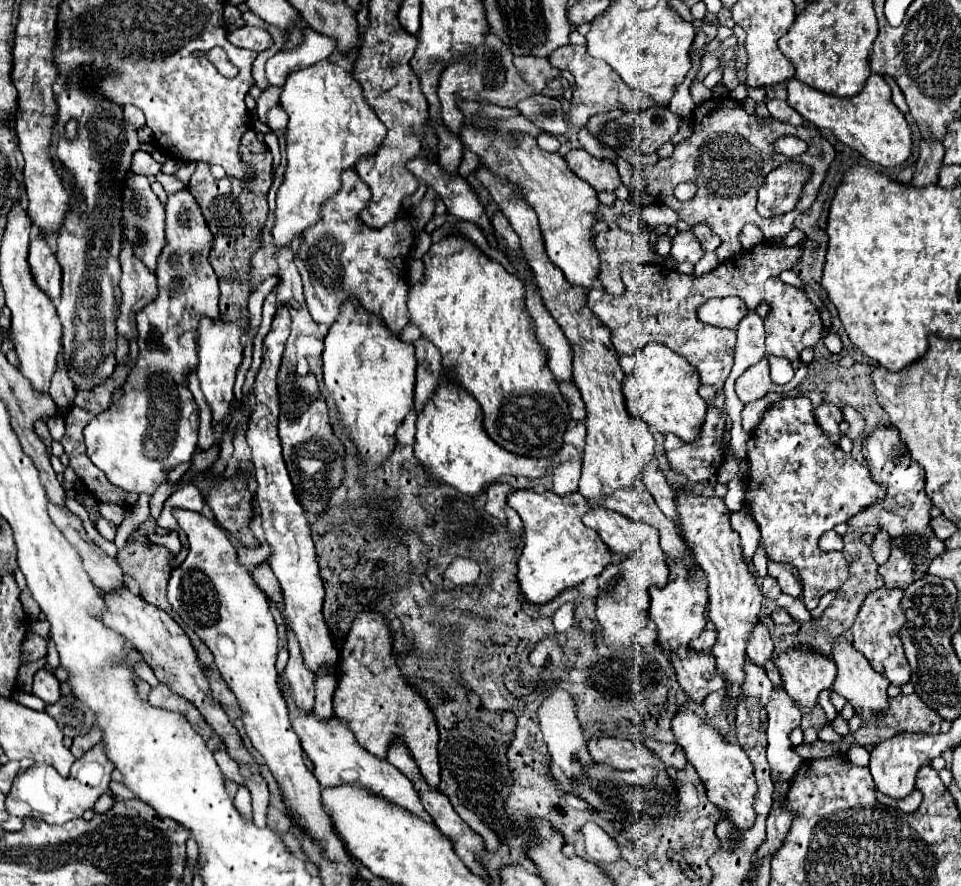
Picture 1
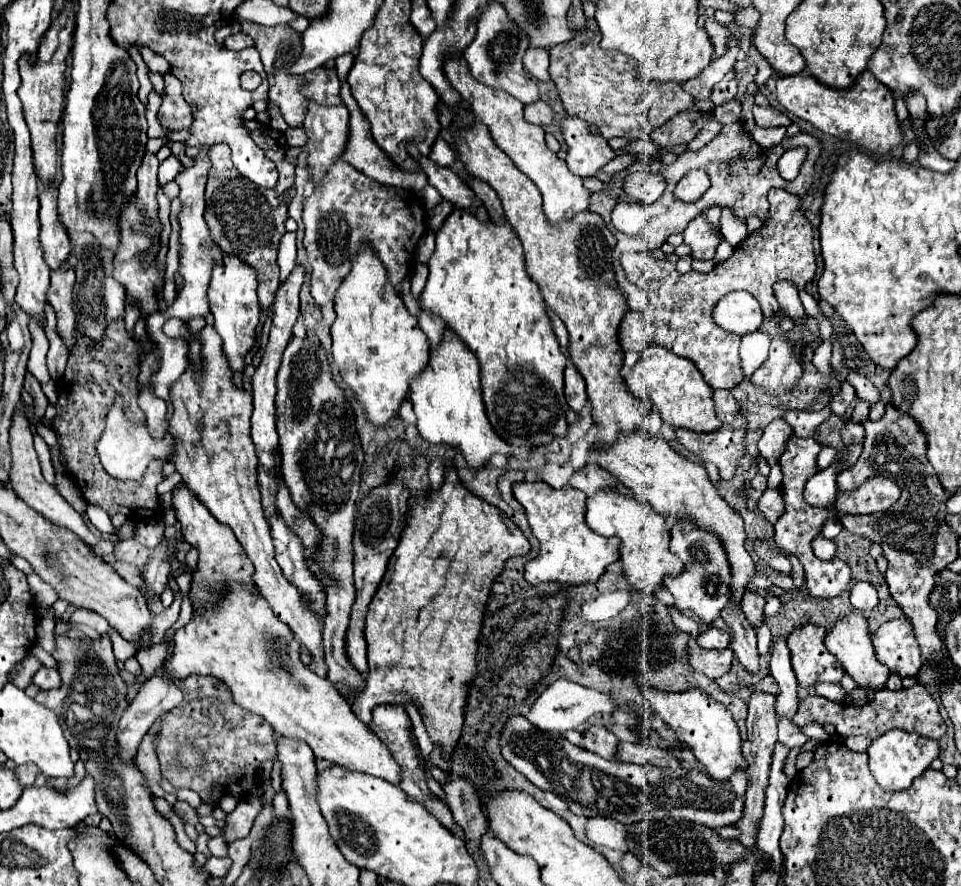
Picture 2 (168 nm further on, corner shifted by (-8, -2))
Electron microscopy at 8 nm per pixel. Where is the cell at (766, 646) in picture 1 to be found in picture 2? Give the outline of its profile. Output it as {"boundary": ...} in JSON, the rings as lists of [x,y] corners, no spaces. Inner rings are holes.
{"boundary":[[[750,590],[746,592],[746,598],[742,598],[742,612],[746,614],[746,618],[754,630],[758,630],[760,624],[766,620],[764,604],[766,604],[766,600]]]}

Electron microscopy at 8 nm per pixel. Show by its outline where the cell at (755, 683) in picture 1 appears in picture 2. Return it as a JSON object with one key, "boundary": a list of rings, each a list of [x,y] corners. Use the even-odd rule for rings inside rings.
{"boundary":[[[724,608],[722,618],[734,632],[734,640],[732,640],[734,654],[738,656],[744,670],[748,674],[756,676],[760,672],[760,662],[758,662],[760,654],[756,650],[756,632],[750,630],[750,624],[746,622],[746,618],[742,618],[742,614],[734,614],[734,610]]]}

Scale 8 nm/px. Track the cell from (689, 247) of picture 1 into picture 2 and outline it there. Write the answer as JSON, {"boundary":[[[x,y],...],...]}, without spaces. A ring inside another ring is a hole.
{"boundary":[[[694,218],[690,226],[686,226],[684,234],[684,244],[690,246],[692,258],[694,260],[712,260],[716,246],[718,246],[718,236],[710,230],[706,218]]]}

